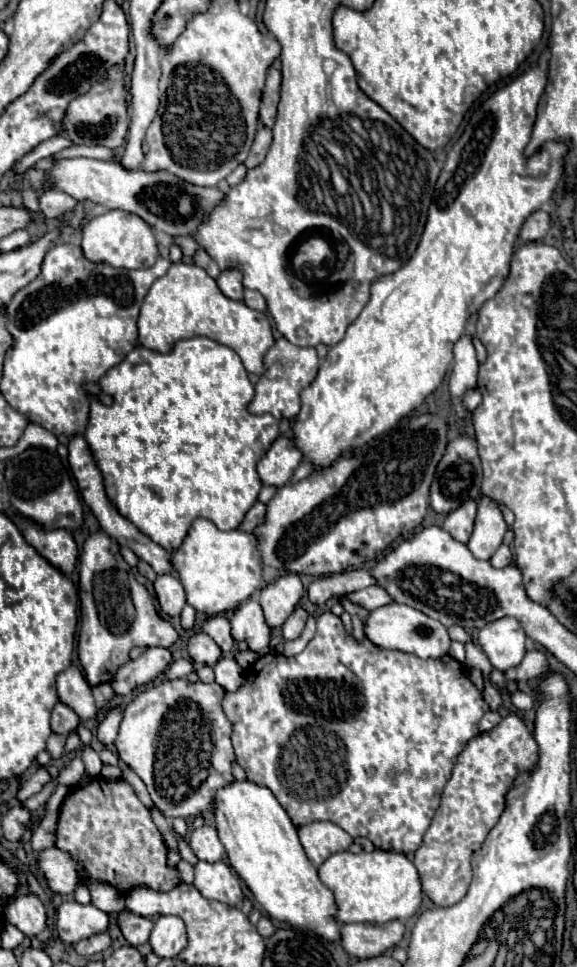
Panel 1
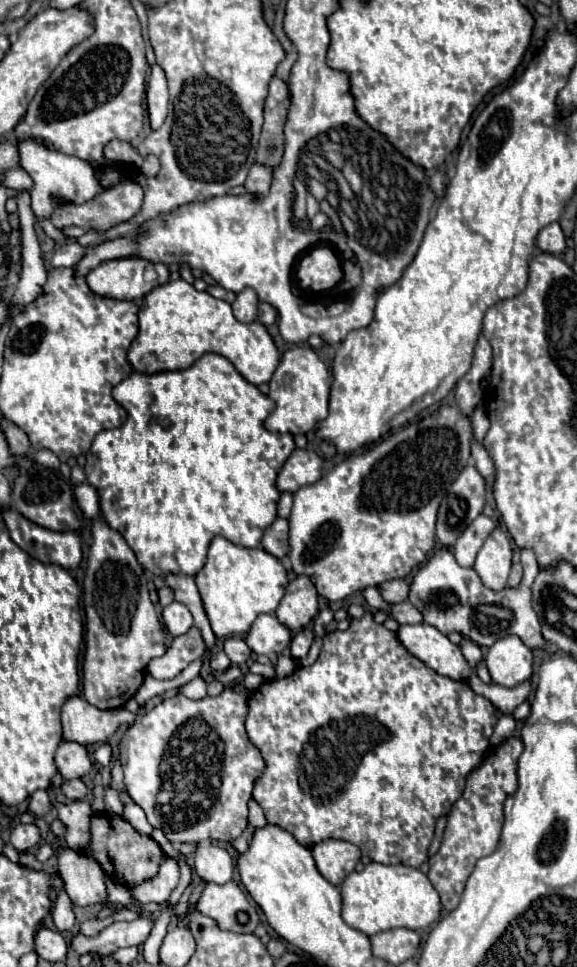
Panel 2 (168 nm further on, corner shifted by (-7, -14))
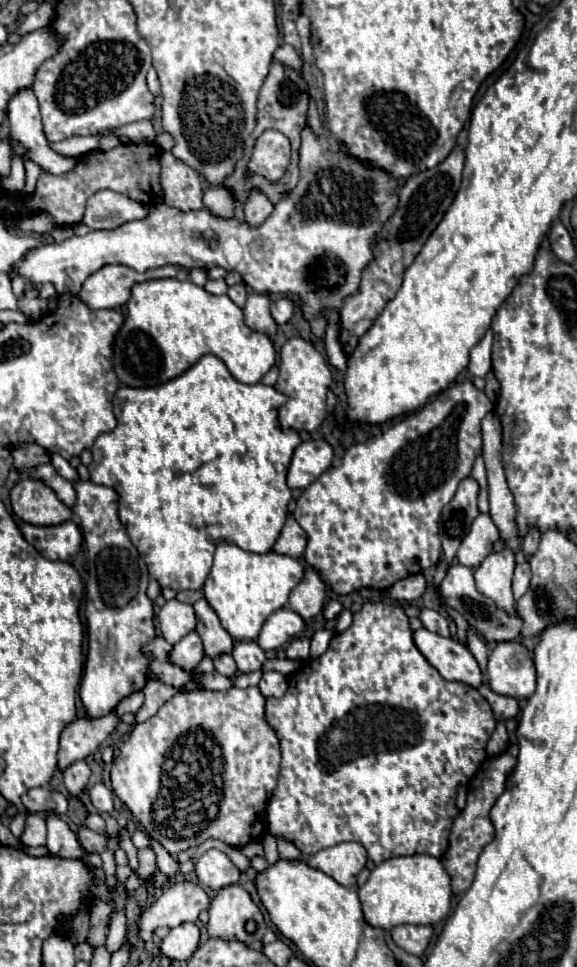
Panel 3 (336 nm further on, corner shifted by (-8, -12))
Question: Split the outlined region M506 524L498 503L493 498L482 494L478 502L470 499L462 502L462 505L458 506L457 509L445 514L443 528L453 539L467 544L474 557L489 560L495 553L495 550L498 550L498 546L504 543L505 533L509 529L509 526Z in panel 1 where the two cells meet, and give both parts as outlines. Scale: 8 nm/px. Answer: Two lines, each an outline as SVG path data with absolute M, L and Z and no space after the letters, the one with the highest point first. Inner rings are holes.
M482 494L477 502L473 533L467 544L472 555L477 559L489 560L498 546L504 543L505 533L509 529L506 524L498 503Z
M470 499L462 502L462 505L458 506L457 509L445 514L443 528L456 541L468 544L471 533L473 533L476 515L477 501Z

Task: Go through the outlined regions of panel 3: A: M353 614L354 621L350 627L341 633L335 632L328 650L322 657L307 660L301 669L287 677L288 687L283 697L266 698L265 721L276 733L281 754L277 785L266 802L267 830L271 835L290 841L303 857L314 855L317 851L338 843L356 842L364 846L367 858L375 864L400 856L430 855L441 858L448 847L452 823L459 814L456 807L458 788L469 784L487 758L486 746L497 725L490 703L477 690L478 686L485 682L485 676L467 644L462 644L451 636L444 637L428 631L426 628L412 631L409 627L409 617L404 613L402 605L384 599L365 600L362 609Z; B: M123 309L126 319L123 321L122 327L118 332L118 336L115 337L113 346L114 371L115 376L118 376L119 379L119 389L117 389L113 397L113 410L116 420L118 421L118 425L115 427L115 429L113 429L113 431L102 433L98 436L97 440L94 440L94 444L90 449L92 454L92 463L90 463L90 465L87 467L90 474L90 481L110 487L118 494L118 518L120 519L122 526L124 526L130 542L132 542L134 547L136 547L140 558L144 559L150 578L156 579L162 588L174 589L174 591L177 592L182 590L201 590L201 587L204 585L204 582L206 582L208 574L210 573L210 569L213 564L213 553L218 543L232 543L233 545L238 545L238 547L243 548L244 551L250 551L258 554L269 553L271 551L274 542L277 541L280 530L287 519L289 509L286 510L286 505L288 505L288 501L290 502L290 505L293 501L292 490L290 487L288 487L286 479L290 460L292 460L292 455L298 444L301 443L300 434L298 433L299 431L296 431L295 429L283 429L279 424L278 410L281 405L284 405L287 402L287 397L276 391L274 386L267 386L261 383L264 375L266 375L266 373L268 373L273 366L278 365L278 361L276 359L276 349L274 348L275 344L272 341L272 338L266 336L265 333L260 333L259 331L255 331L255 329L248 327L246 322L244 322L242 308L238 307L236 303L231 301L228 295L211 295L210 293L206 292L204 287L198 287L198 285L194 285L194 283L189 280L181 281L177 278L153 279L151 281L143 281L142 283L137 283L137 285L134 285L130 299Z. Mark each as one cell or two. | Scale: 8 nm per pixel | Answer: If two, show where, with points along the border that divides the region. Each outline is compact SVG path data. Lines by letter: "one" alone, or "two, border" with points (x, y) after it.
A: two, border (413, 631), (412, 640), (417, 650), (445, 678), (470, 684), (476, 688)
B: two, border (260, 383), (237, 380), (215, 354), (206, 353), (180, 374), (159, 384), (119, 386)

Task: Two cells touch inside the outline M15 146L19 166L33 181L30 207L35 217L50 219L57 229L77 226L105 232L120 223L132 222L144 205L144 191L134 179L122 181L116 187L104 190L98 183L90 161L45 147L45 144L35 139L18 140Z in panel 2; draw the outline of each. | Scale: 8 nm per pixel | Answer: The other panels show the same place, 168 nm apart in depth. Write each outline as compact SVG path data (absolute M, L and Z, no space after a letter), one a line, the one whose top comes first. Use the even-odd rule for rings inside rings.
M35 139L18 140L15 146L18 150L19 166L33 181L30 190L30 207L36 218L50 219L55 207L69 202L74 205L86 203L104 190L98 183L97 174L90 161L45 147L45 144Z
M134 179L126 180L117 184L116 187L103 190L102 193L98 193L96 197L86 201L86 203L74 205L74 203L69 202L68 204L55 207L50 216L50 221L60 230L64 230L66 227L77 226L86 230L93 229L105 232L120 223L132 222L133 217L140 213L143 205L144 191L139 186L139 183Z

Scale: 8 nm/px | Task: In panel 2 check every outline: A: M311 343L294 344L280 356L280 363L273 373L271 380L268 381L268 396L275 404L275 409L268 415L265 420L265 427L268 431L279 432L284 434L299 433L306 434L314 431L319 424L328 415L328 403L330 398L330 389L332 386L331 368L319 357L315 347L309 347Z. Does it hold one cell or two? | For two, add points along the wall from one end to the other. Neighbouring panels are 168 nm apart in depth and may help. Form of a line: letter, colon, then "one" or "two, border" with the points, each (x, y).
A: one

